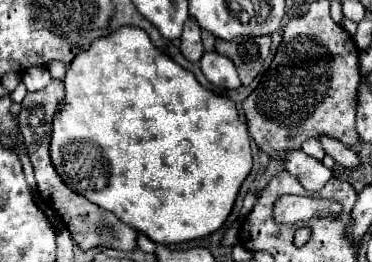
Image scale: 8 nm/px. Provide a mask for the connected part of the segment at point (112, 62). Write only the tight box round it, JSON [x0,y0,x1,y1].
[49,26,253,246]

